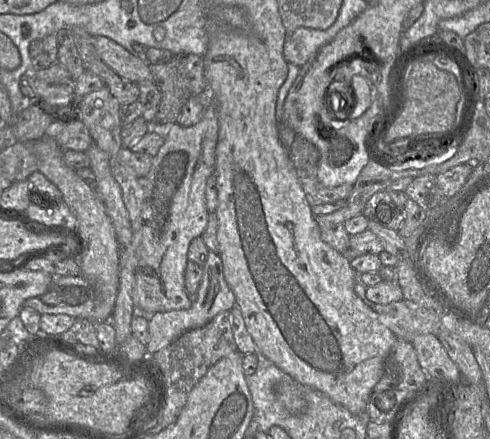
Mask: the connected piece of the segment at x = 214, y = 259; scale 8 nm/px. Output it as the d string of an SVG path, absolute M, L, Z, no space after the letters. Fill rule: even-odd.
M209 250L196 301L193 302L192 306L189 309L157 312L149 315L149 342L146 345L148 356L152 356L168 346L183 333L205 326L218 313L231 311L234 306L235 296L224 278L221 257Z

